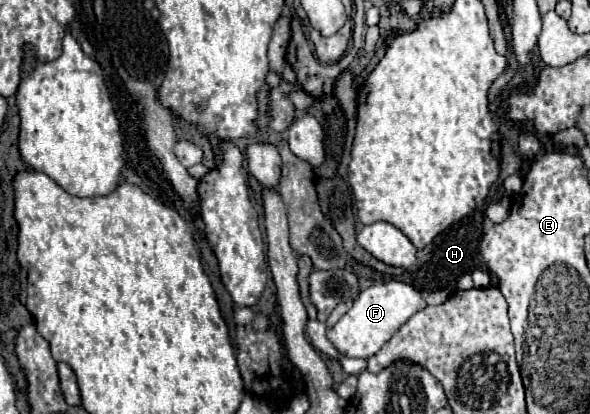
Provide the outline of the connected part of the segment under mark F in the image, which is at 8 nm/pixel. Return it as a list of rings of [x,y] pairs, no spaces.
[[[389,280],[375,283],[368,289],[364,289],[358,299],[354,301],[354,307],[332,327],[326,331],[328,341],[346,357],[360,357],[368,359],[376,355],[382,345],[418,311],[426,307],[424,297],[408,283]]]

